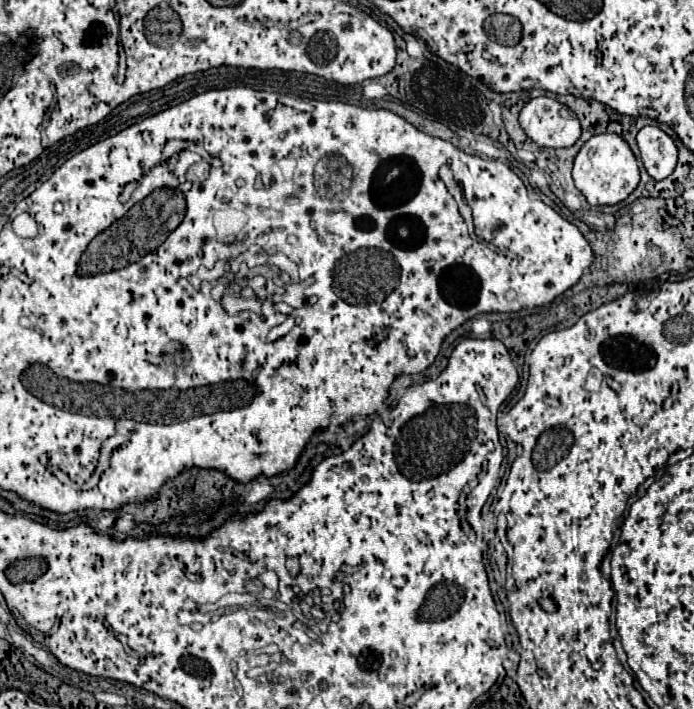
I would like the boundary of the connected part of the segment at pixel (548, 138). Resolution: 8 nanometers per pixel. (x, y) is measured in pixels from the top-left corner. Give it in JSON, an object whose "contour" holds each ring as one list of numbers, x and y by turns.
{"contour":[[547,96,531,98,519,114,519,124,535,144,545,148,569,148,581,138,575,112]]}

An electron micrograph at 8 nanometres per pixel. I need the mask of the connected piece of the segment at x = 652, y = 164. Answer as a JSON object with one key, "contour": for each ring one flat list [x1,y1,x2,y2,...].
{"contour":[[645,126,637,134,637,146,641,160,651,178,663,180,677,162,677,146,671,136,667,136,659,126]]}

